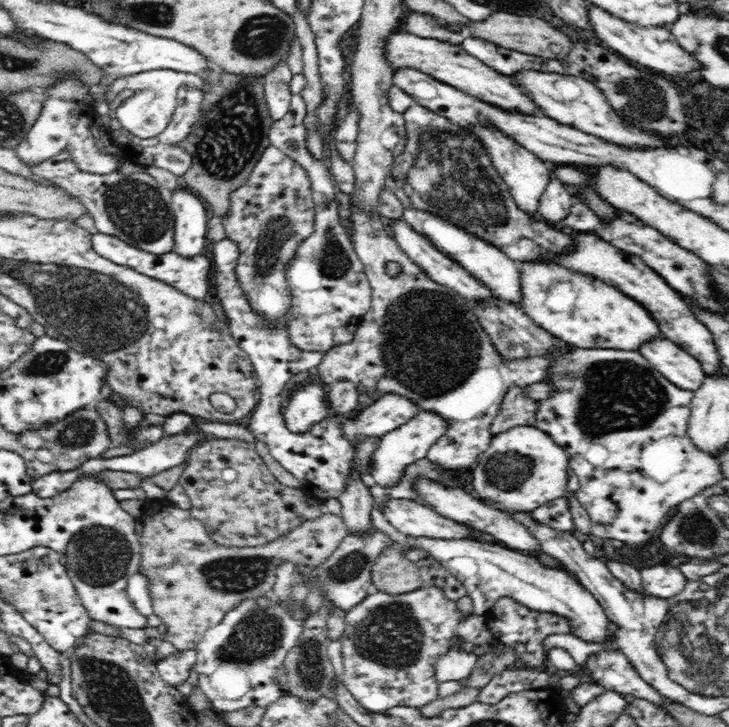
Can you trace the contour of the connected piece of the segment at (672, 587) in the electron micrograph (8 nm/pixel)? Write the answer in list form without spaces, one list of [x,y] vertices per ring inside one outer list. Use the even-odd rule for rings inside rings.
[[[667,563],[639,568],[639,571],[645,592],[659,599],[667,599],[680,594],[689,581],[678,566],[671,566]]]

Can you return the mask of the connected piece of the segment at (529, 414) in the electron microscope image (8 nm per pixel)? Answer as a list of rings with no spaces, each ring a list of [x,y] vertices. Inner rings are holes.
[[[510,387],[492,420],[491,433],[496,436],[516,426],[536,426],[536,410],[538,401],[524,397],[522,387]]]

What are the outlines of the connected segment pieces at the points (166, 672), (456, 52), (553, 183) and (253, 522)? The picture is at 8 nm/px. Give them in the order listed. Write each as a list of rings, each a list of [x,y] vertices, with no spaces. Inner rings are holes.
[[[196,649],[179,650],[176,654],[159,660],[156,668],[162,680],[168,685],[183,690],[187,686],[187,680],[196,662]]]
[[[396,30],[385,40],[384,58],[395,71],[400,68],[419,70],[442,84],[449,84],[482,102],[490,103],[510,112],[520,112],[523,115],[540,115],[534,102],[515,82],[513,75],[504,75],[490,68],[484,61],[466,54],[460,46],[446,44],[441,40],[420,38],[410,32]]]
[[[551,177],[540,198],[538,212],[544,220],[558,222],[570,214],[570,208],[574,204],[576,204],[576,196],[572,196],[560,180]]]
[[[211,437],[204,438],[204,440],[200,441],[198,445],[192,447],[189,450],[188,456],[185,461],[186,464],[183,468],[182,474],[180,475],[179,483],[180,486],[184,488],[186,494],[190,498],[191,508],[189,509],[189,511],[192,513],[192,516],[196,520],[199,520],[205,526],[206,532],[210,535],[210,538],[218,544],[222,544],[227,547],[240,548],[263,545],[267,542],[270,542],[271,540],[277,539],[278,537],[285,535],[293,528],[300,526],[303,522],[314,519],[322,510],[319,508],[312,508],[308,506],[308,502],[306,502],[305,500],[306,494],[302,489],[288,488],[287,486],[280,484],[280,482],[278,482],[278,480],[276,480],[274,476],[270,474],[268,467],[266,466],[266,464],[264,464],[264,461],[262,461],[262,458],[257,453],[257,450],[255,449],[255,443],[246,442],[238,439],[216,439]],[[224,468],[232,468],[232,470],[236,470],[236,478],[232,480],[232,482],[224,482],[224,480],[222,480],[222,470],[224,470]]]

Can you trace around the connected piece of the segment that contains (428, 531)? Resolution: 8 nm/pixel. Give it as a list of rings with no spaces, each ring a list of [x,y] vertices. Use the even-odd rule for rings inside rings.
[[[390,498],[379,510],[399,533],[409,538],[464,540],[472,536],[468,525],[450,520],[413,500]]]

